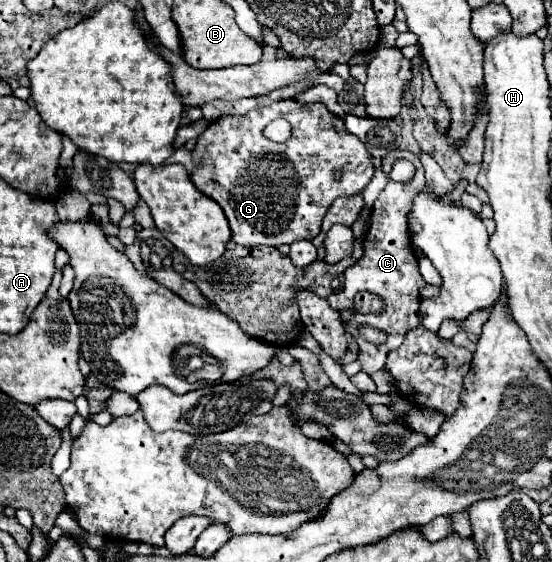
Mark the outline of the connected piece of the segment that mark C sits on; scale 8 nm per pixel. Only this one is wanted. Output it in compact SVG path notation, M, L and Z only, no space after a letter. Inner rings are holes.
M393 150L391 154L387 154L387 158L383 158L383 168L391 168L393 162L397 158L407 158L409 162L415 164L415 176L409 182L389 182L385 186L385 190L379 194L379 198L373 204L373 214L371 214L371 224L367 230L367 236L363 240L365 252L363 258L357 260L353 266L349 266L343 272L345 278L345 288L341 294L331 294L327 298L329 306L335 312L343 312L343 310L353 310L353 298L357 292L367 290L367 292L377 292L379 296L383 296L385 304L387 304L387 312L381 316L373 316L373 314L361 314L361 312L353 312L351 320L345 322L345 330L355 336L357 344L359 344L359 362L361 368L367 374L373 374L377 370L383 368L385 358L391 350L399 348L403 344L407 332L415 326L419 326L419 292L421 288L427 286L427 282L423 280L423 276L419 274L419 262L411 250L411 240L409 240L409 230L407 230L407 214L409 214L409 206L411 206L411 198L415 194L415 190L419 186L423 186L425 176L423 176L423 166L419 162L419 156L407 150ZM361 324L369 324L375 326L379 330L383 330L387 334L387 342L385 344L369 344L363 338L357 336L357 326Z

